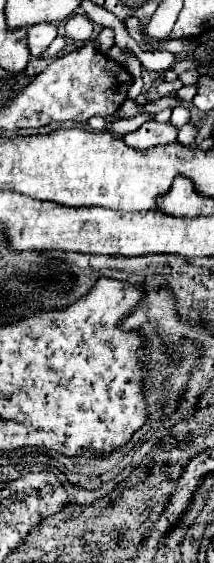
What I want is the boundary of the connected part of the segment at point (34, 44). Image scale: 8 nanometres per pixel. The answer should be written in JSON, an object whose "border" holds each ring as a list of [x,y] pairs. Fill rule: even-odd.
{"border":[[[41,23],[41,25],[33,25],[27,29],[27,49],[33,57],[39,57],[49,45],[51,41],[57,37],[57,27],[51,23]]]}

